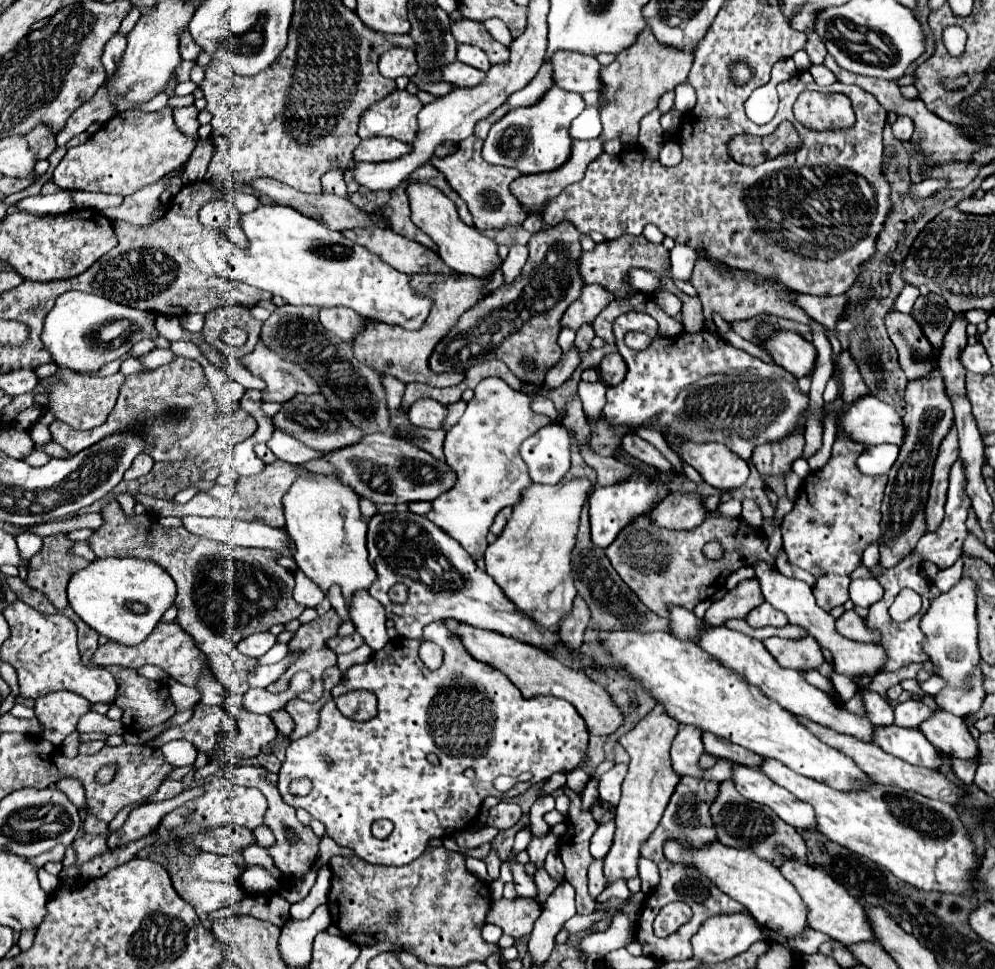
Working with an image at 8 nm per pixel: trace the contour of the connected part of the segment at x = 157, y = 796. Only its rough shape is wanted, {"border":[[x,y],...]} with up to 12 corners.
{"border":[[167,780],[157,793],[139,804],[163,801],[185,791],[181,781]]}

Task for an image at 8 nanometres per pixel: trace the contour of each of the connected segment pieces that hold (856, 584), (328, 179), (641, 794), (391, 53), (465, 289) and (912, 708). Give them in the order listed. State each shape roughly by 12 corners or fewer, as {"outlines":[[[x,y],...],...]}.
{"outlines":[[[853,579],[851,601],[871,607],[883,597],[877,579]],[[337,167],[327,171],[323,191],[339,197],[347,195],[343,173]],[[655,705],[619,743],[631,755],[609,883],[637,877],[639,849],[679,783],[679,721]],[[393,47],[379,59],[387,79],[413,77],[417,59],[411,49]],[[411,275],[435,299],[419,331],[367,321],[355,357],[377,373],[429,387],[464,373],[433,373],[429,355],[483,297],[489,279]],[[915,699],[899,703],[895,725],[917,729],[933,709]]]}

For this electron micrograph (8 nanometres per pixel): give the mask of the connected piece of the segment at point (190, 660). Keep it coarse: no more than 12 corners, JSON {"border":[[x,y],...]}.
{"border":[[163,623],[135,647],[107,641],[101,667],[157,665],[189,687],[207,659],[177,623]]}

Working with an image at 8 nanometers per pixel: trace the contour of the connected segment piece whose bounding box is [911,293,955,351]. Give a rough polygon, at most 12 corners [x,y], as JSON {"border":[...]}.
{"border":[[921,295],[911,315],[923,335],[941,351],[943,335],[955,319],[947,301]]}

